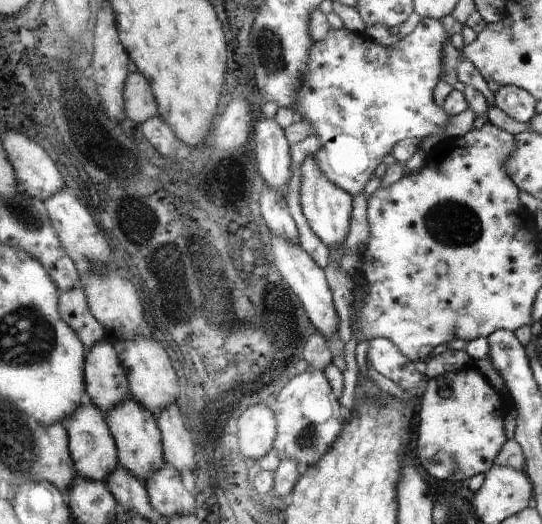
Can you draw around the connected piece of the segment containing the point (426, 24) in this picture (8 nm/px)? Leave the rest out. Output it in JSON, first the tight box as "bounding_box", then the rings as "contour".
{"bounding_box":[294,18,451,197],"contour":[[[421,18],[421,22],[419,22],[418,25],[409,24],[406,26],[406,30],[403,32],[403,38],[400,39],[400,41],[396,41],[394,46],[383,47],[366,33],[357,34],[345,27],[342,27],[342,29],[330,28],[326,39],[315,42],[309,59],[309,73],[306,76],[301,96],[298,97],[298,105],[294,105],[294,107],[296,107],[297,119],[305,119],[308,121],[308,123],[312,125],[314,135],[320,139],[320,149],[316,151],[314,157],[316,157],[316,162],[318,166],[321,167],[322,173],[324,173],[334,185],[342,190],[346,190],[346,193],[351,194],[353,197],[361,195],[364,191],[364,187],[366,187],[366,183],[372,179],[374,169],[376,169],[376,167],[382,163],[382,159],[384,159],[388,153],[391,153],[392,149],[400,143],[400,139],[408,139],[410,135],[416,135],[416,138],[432,137],[432,135],[441,138],[446,137],[446,127],[448,127],[448,123],[450,123],[451,115],[443,107],[438,107],[438,105],[434,103],[434,99],[432,99],[432,91],[434,91],[436,83],[440,81],[440,61],[442,61],[442,43],[444,43],[444,39],[446,39],[446,33],[444,33],[444,29],[442,29],[440,20]]]}

